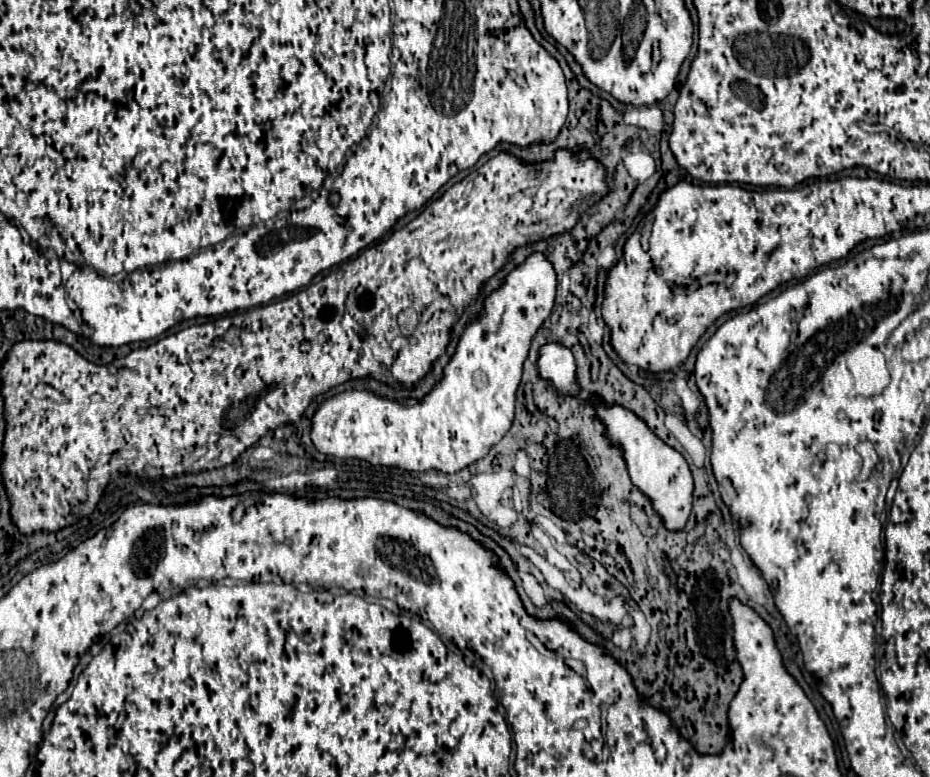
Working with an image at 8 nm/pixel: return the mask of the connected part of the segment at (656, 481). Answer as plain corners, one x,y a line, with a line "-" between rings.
597,399
593,401
597,403
597,415
605,423
609,439
623,449
633,485
649,495
649,499
653,499
653,507
665,519
665,527
679,531
689,519
693,497
693,477
685,457
673,447
665,445
657,435
653,435
649,427
645,427
645,423
641,423
641,419
637,419
637,415
631,411
625,411
623,407
605,407

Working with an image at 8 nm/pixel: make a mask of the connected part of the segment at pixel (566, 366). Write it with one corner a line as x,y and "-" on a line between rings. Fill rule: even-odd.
547,343
541,347
539,373
543,379
551,381
559,393
577,395
579,387
575,383
575,359
567,347
559,343

